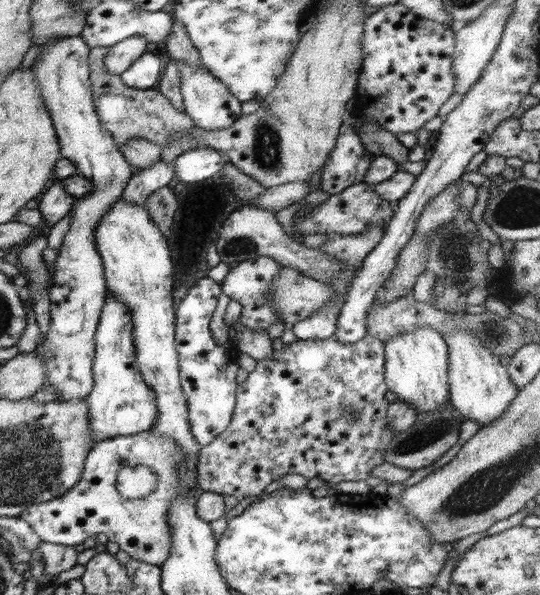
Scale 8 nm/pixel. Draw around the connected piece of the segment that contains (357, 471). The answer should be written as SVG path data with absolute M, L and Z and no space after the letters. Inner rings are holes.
M366 335L364 339L354 344L342 344L336 339L329 338L317 341L298 340L292 345L283 345L281 350L272 349L272 355L266 357L264 361L256 361L254 371L248 374L246 381L238 385L236 390L236 403L232 414L232 420L228 428L207 446L200 448L198 453L198 463L196 463L196 482L198 488L203 492L208 491L220 495L234 495L238 501L244 497L260 495L274 481L282 479L288 474L300 474L308 479L317 477L330 483L340 483L340 481L364 481L372 475L372 468L382 464L384 461L384 450L390 444L390 440L396 436L396 431L388 427L386 410L390 403L385 395L388 387L385 382L385 347L374 337Z

